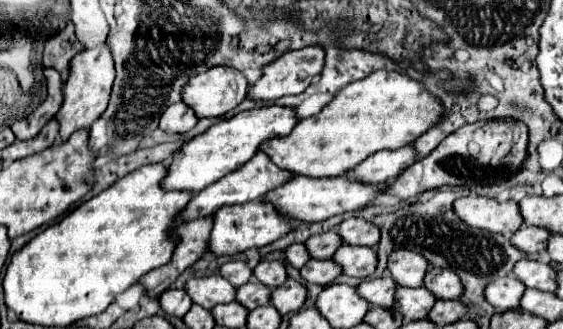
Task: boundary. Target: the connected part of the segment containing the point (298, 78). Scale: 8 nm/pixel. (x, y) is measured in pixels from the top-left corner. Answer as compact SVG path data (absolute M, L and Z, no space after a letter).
M322 45L288 51L264 67L264 75L250 87L250 99L276 101L284 95L302 93L324 67Z

